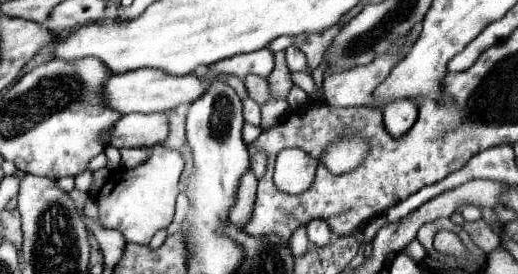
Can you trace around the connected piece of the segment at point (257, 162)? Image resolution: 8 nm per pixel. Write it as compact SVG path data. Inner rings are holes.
M252 149L250 151L250 159L252 159L252 173L260 179L262 177L262 173L266 173L266 153L264 151L258 151L258 149Z

